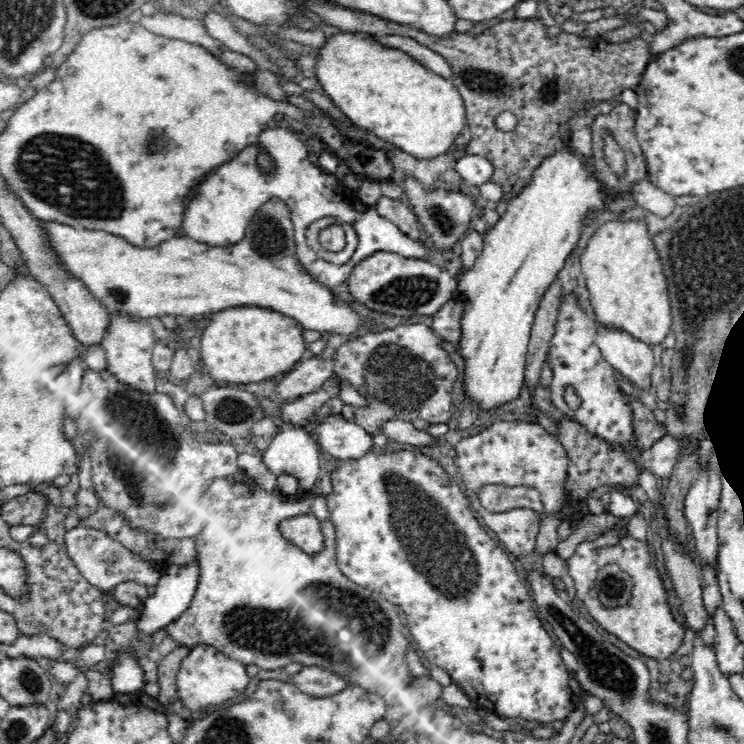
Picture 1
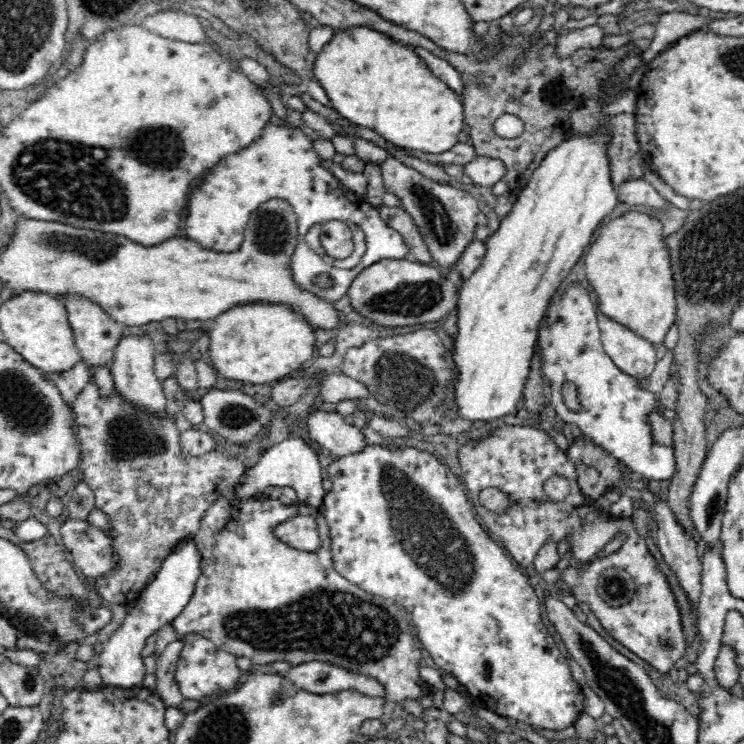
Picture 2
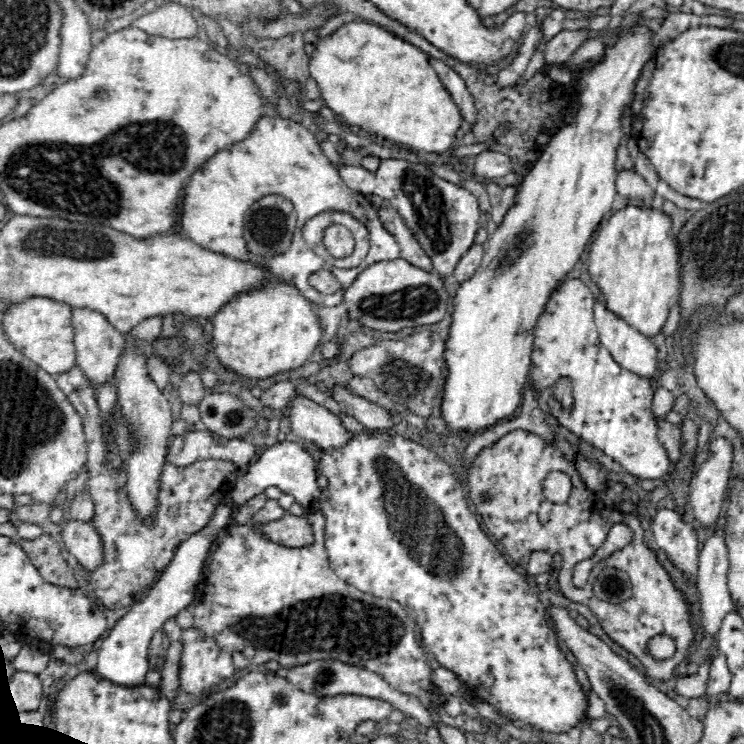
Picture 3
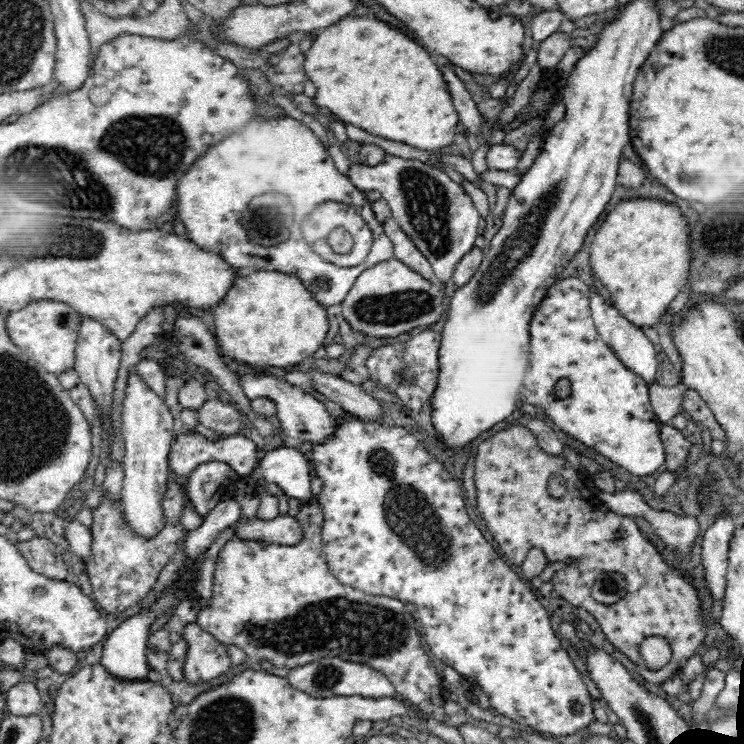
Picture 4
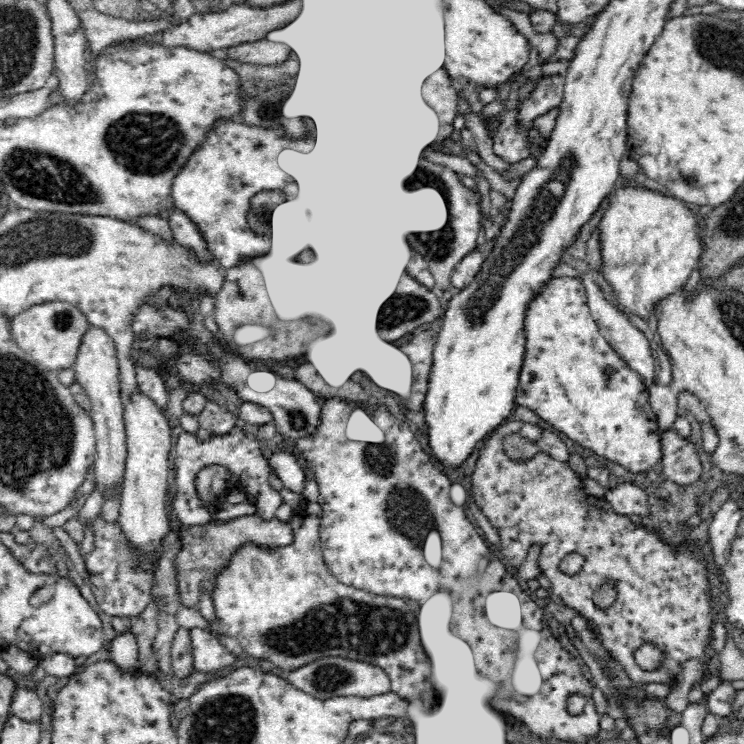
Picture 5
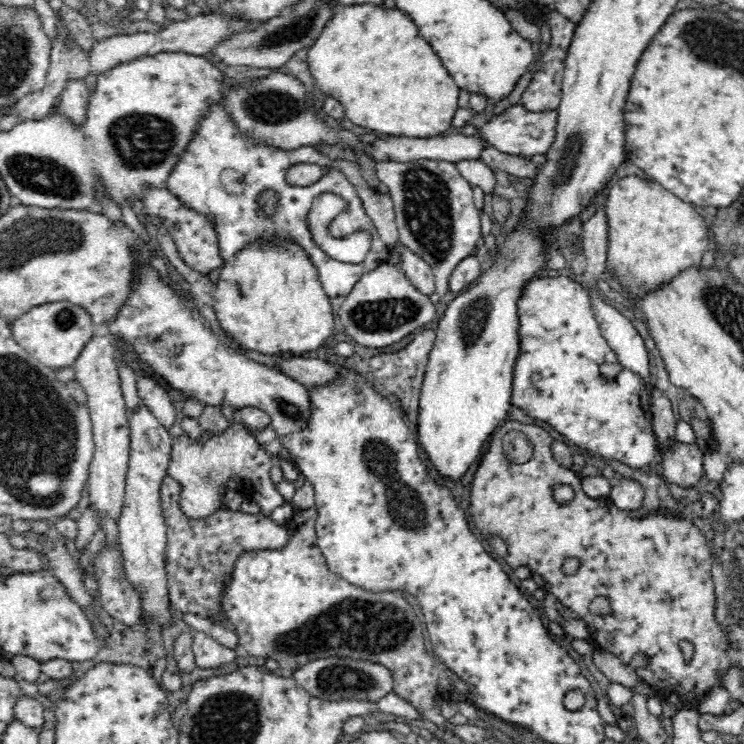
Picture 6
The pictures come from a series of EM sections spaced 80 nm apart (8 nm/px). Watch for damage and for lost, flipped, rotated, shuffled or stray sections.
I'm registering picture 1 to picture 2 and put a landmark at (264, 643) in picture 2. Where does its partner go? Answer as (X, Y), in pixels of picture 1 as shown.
(269, 647)

